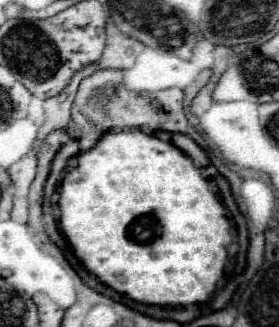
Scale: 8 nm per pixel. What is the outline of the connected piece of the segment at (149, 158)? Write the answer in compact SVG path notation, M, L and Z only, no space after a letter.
M108 131L104 133L98 143L88 149L78 153L76 157L76 167L64 173L62 185L60 185L60 197L58 197L58 209L60 209L60 229L68 243L72 245L76 257L84 263L84 267L98 277L102 283L106 283L110 289L128 295L134 301L146 303L146 305L174 305L174 307L186 307L194 303L204 303L216 289L218 279L224 273L224 265L228 259L228 245L232 243L230 235L230 221L224 217L224 207L216 199L216 195L210 191L208 181L200 175L200 169L192 163L188 155L184 155L178 147L174 147L168 141L160 141L154 135L146 135L142 131Z

